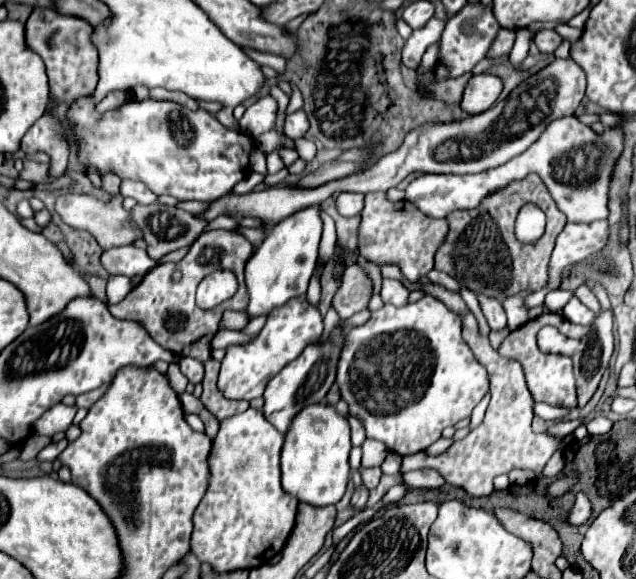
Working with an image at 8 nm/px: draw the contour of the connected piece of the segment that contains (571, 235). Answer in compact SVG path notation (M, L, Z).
M593 221L593 223L581 223L581 225L566 223L565 229L557 237L557 245L551 255L547 287L533 293L527 299L527 305L529 307L543 305L545 295L559 288L561 271L567 265L587 259L593 253L597 253L599 249L603 249L605 241L607 241L607 221Z

